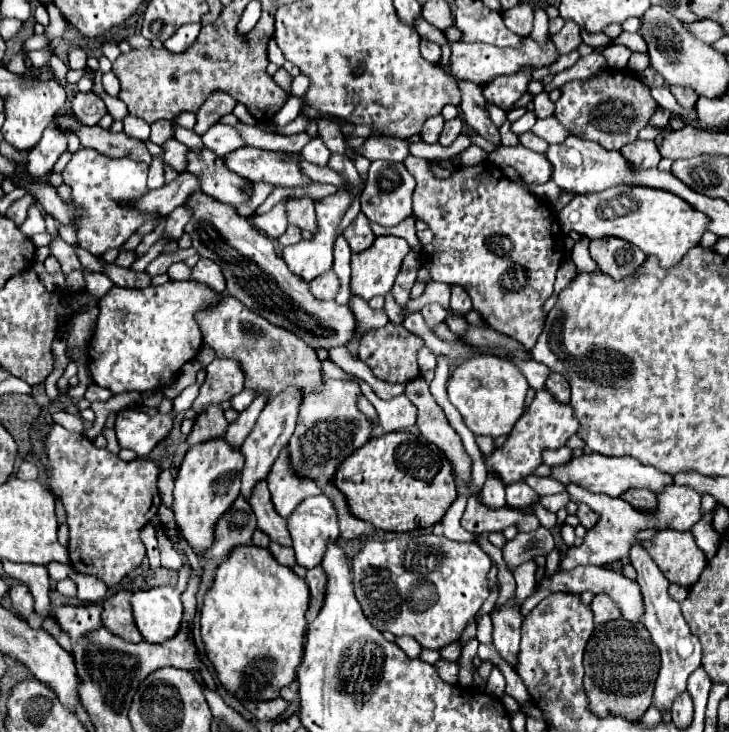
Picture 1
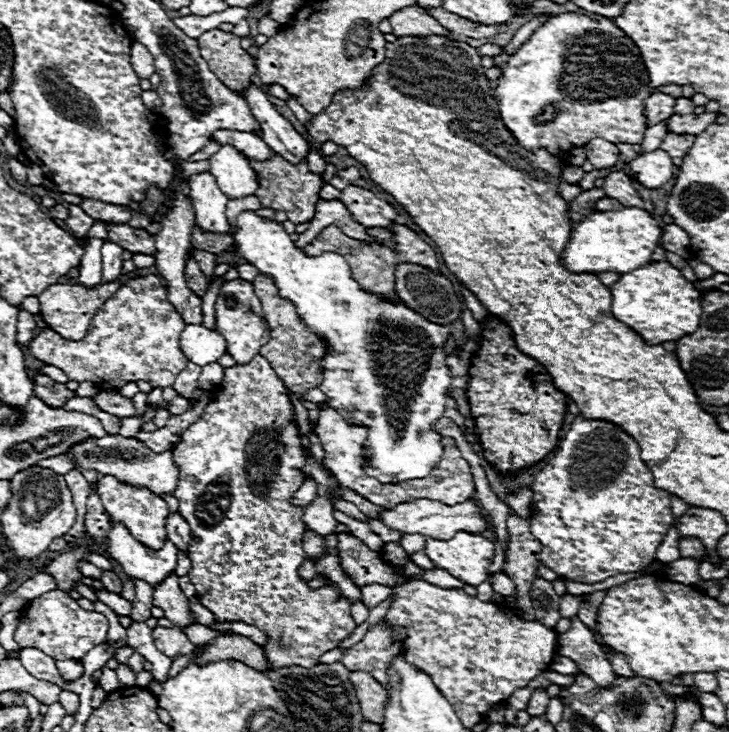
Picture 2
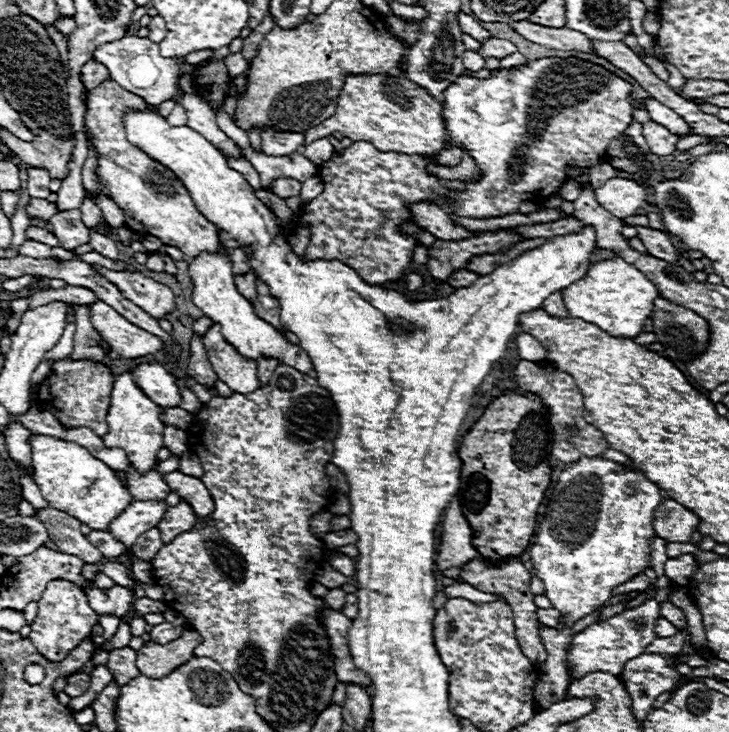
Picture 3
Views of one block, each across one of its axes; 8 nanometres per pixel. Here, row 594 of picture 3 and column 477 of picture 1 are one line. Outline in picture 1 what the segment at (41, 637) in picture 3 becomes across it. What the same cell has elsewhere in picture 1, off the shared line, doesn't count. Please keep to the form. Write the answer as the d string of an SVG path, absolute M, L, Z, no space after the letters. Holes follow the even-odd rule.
M548 34L546 44L538 44L532 38L524 38L522 46L518 48L498 48L490 44L480 44L480 42L454 42L452 44L452 56L450 56L450 74L458 80L474 82L478 86L486 86L490 78L494 80L500 74L514 74L524 66L531 66L534 69L548 67L554 64L559 54L552 42L552 36Z

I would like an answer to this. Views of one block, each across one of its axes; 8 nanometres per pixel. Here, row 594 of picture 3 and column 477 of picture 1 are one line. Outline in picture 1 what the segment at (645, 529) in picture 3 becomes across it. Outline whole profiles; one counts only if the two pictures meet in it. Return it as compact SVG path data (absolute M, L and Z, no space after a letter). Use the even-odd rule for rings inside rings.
M422 534L394 538L390 542L366 542L366 546L354 556L354 592L364 610L368 622L380 632L388 630L394 636L412 636L422 648L440 650L446 644L460 638L466 624L478 614L484 600L490 596L490 584L486 580L490 570L490 556L478 544L452 542L444 536Z

